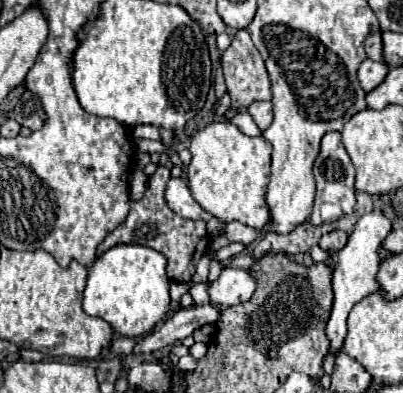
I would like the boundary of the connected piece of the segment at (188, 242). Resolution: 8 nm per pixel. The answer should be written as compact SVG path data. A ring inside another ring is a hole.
M157 166L157 170L147 180L147 190L141 200L131 200L129 214L123 224L119 224L113 232L105 236L105 240L97 246L97 256L101 256L105 250L117 246L117 244L139 244L149 246L157 252L161 252L167 258L167 276L173 282L189 282L199 258L207 254L209 248L209 236L207 236L207 224L203 220L185 220L177 216L165 202L165 186L169 182L169 168Z

